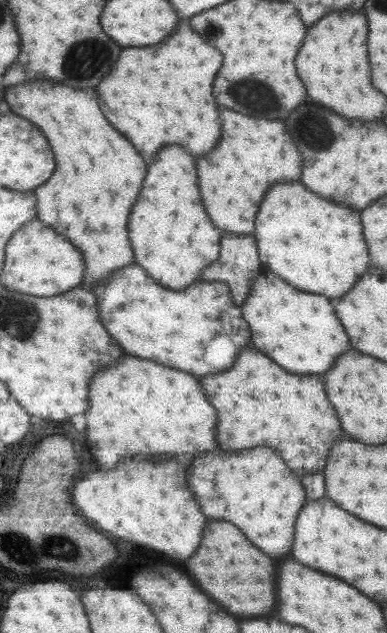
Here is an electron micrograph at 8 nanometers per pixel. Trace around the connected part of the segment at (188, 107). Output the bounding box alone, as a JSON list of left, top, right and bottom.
[97,22,223,162]

